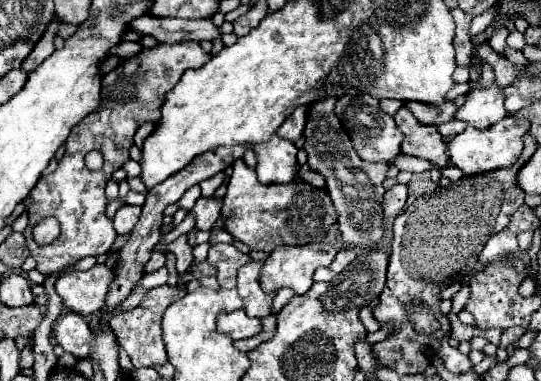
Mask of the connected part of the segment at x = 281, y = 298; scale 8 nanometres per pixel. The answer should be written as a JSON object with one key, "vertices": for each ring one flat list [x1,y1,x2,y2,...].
{"vertices":[[280,290,280,292,276,292,276,296,274,296,274,306,272,306,272,314,278,314,288,302,290,302,290,298,292,298,294,294,290,292,290,290]]}

